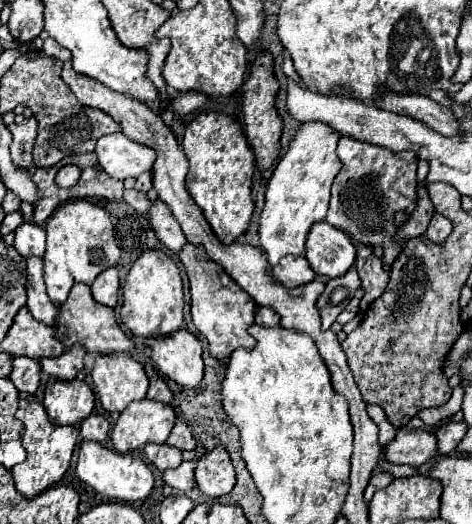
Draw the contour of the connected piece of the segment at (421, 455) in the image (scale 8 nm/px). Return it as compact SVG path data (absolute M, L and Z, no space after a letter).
M398 429L394 441L386 447L386 459L396 465L414 465L420 467L430 459L438 457L438 443L434 433L426 429Z

